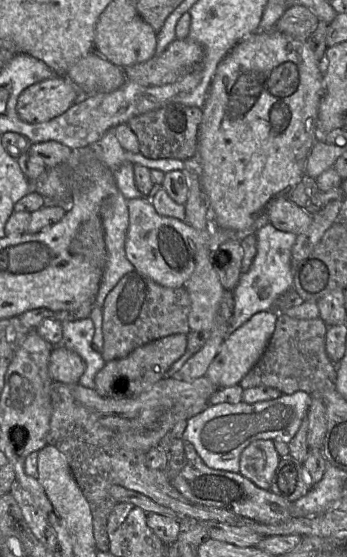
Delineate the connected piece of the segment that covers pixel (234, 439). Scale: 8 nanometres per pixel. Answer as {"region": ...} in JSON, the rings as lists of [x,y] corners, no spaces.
{"region":[[[297,391],[255,403],[241,401],[237,404],[209,404],[204,411],[187,420],[183,440],[194,445],[208,467],[237,473],[240,472],[240,455],[251,442],[260,439],[290,442],[307,416],[312,398],[307,392]]]}

